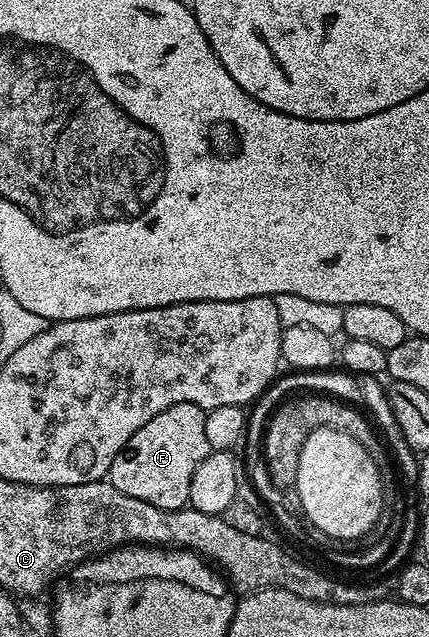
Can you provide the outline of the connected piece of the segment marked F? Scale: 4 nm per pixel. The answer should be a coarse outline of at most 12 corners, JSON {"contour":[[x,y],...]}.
{"contour":[[158,412],[114,456],[107,481],[154,508],[185,509],[212,453],[205,413]]}

